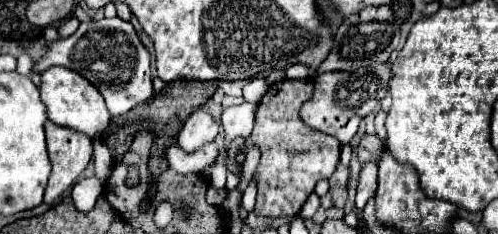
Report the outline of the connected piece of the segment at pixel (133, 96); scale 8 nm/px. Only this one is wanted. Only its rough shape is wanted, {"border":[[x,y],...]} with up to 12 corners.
{"border":[[120,17],[50,43],[36,73],[68,67],[112,115],[154,93],[150,53]]}

